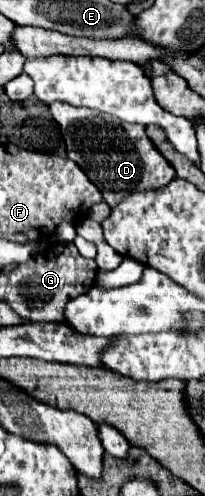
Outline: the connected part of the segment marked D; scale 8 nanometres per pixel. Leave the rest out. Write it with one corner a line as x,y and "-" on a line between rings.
59,101
51,103
49,109
61,127
69,159
85,171
111,209
133,191
161,189
173,181
175,169
155,149
151,139
145,135
143,125
125,123
113,115
93,111
89,107
73,107

